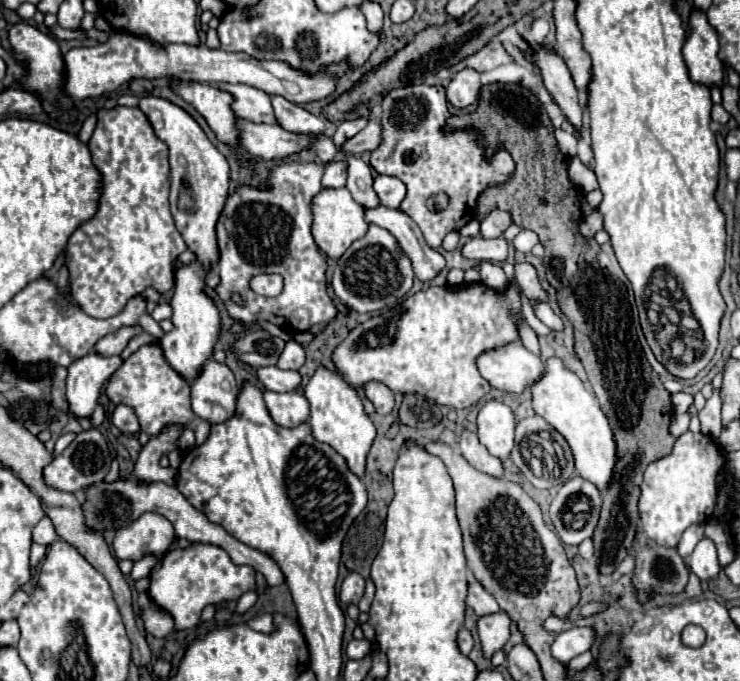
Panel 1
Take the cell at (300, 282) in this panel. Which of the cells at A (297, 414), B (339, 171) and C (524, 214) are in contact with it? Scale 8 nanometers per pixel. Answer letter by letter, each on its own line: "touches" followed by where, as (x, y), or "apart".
A: apart
B: touches (322, 175)
C: apart

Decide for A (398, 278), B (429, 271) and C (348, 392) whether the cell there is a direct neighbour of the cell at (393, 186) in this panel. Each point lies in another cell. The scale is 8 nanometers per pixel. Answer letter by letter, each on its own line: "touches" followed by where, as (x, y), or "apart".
A: apart
B: touches (389, 207)
C: apart

